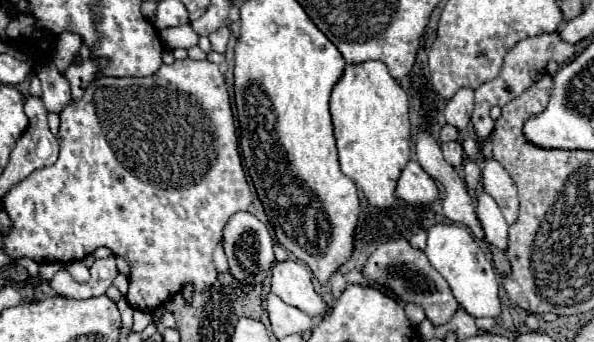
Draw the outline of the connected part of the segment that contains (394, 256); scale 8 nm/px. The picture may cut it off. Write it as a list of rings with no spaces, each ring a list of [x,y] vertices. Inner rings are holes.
[[[403,238],[379,244],[379,248],[369,256],[367,264],[363,266],[363,276],[371,284],[379,284],[385,290],[389,288],[391,294],[395,294],[395,298],[399,298],[399,302],[411,302],[411,304],[421,306],[425,310],[427,320],[433,326],[447,324],[451,320],[451,316],[459,310],[459,304],[453,298],[447,280],[429,264],[423,250],[413,248]]]

